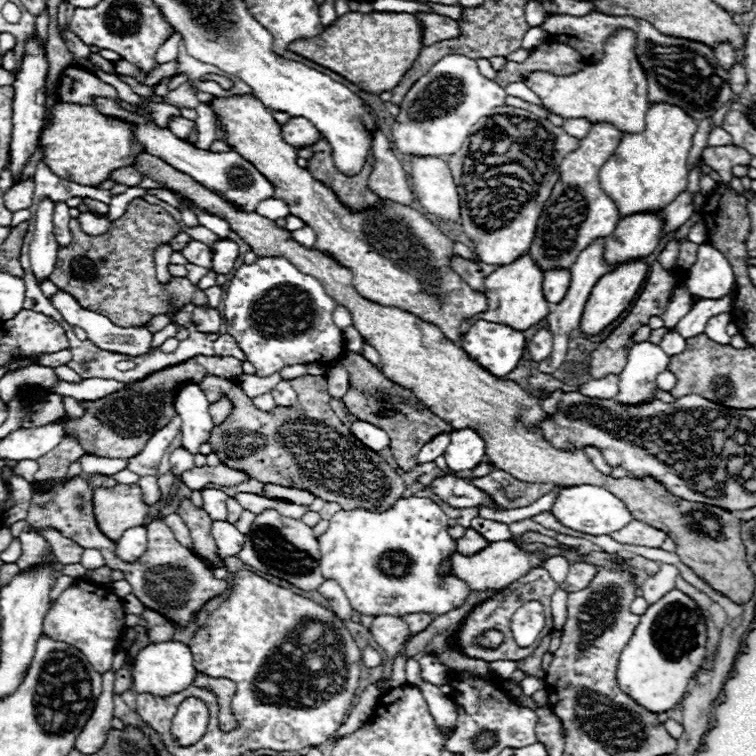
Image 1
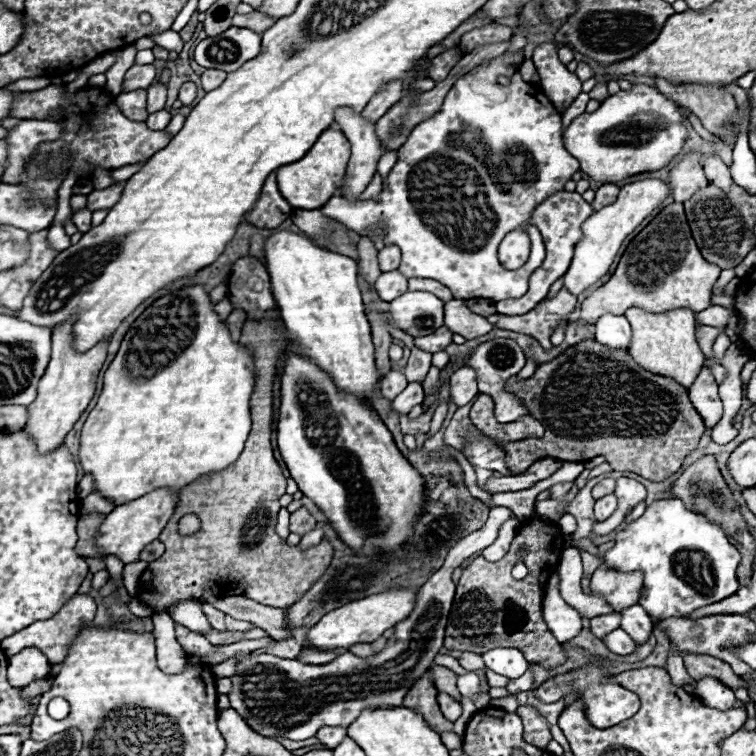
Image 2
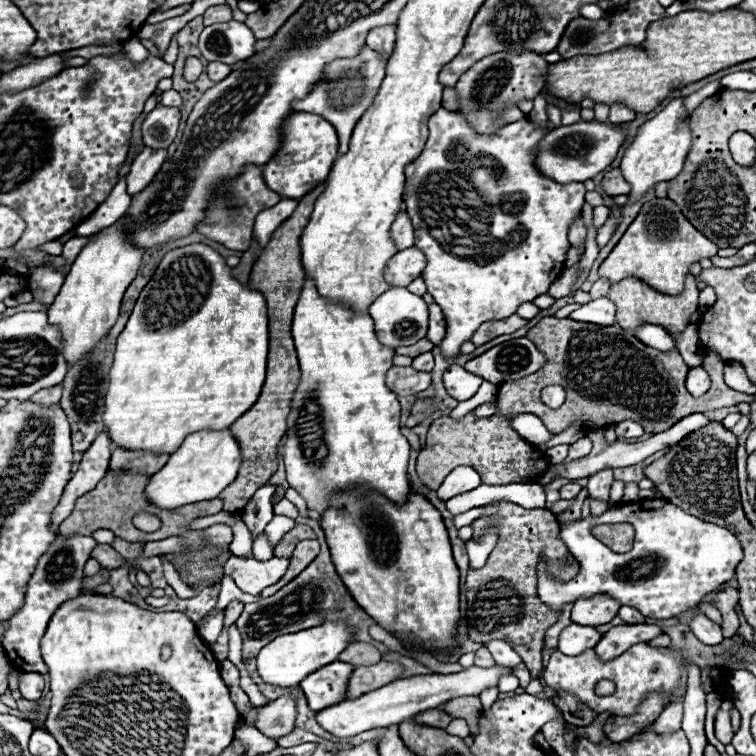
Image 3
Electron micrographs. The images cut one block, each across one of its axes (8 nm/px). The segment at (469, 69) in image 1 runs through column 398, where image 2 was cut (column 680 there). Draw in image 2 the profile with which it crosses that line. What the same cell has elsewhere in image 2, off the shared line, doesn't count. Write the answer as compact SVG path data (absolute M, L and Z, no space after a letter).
M632 84L630 90L608 96L596 112L584 112L574 118L566 128L564 146L592 180L618 182L668 166L688 140L684 120L680 104L672 102L672 98L652 86Z

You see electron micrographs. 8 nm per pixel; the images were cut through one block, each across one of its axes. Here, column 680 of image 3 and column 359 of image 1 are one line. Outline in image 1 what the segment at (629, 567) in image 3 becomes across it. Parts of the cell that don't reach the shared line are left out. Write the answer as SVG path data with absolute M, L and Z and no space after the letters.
M402 498L402 500L396 502L396 506L392 506L390 510L384 510L384 512L368 512L368 510L350 510L350 512L346 512L346 510L340 510L340 512L336 512L336 514L330 518L328 530L318 538L322 576L324 576L324 578L330 578L330 580L336 580L336 582L344 588L344 592L346 592L346 596L348 596L352 608L354 608L356 612L360 612L360 614L370 614L370 616L380 616L380 614L400 616L400 612L402 612L402 616L404 616L404 614L412 614L412 612L426 612L426 614L436 614L436 616L446 614L446 612L450 612L450 610L454 610L454 608L460 608L460 606L466 602L466 598L474 592L464 580L456 578L452 572L448 572L444 578L440 578L440 572L438 572L438 570L440 570L440 564L442 564L444 560L450 560L450 558L458 552L458 550L456 550L456 540L448 534L448 528L450 528L450 526L448 526L446 514L440 510L438 504L434 504L434 502L428 500L428 498Z

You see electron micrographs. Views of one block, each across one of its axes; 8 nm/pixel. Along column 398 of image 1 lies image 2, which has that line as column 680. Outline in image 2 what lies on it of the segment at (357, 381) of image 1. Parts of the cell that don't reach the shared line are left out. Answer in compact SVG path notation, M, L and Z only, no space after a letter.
M596 340L580 342L568 348L558 358L554 358L552 362L540 364L534 376L528 380L514 380L514 394L520 396L530 416L523 416L508 424L500 424L494 417L494 401L486 394L480 394L470 410L470 420L480 430L480 434L484 434L486 438L508 442L491 441L494 446L497 444L498 448L506 452L506 464L512 470L512 474L524 472L526 468L530 468L530 464L534 464L534 460L540 458L572 462L572 446L568 446L568 440L576 440L576 462L586 462L596 456L604 456L614 470L628 468L628 472L636 472L652 482L662 482L680 470L684 458L698 446L698 440L704 434L704 422L690 404L688 390L684 386L676 384L672 378L646 372L630 358L626 350L610 350L604 344L598 344Z

